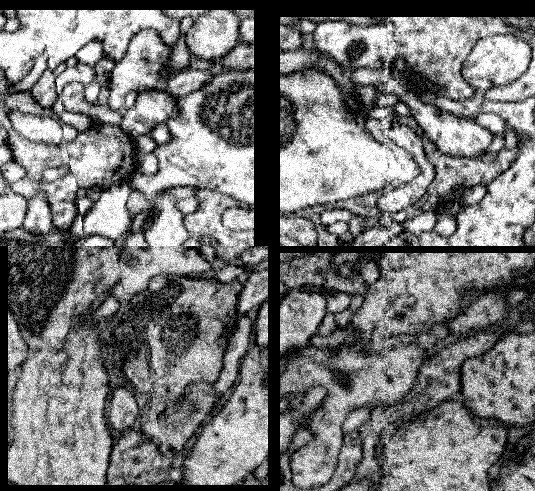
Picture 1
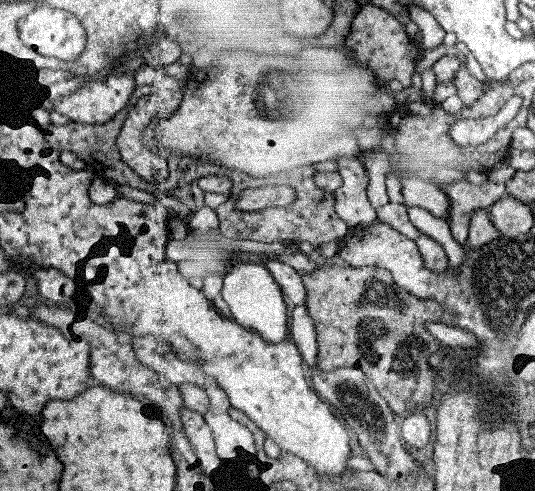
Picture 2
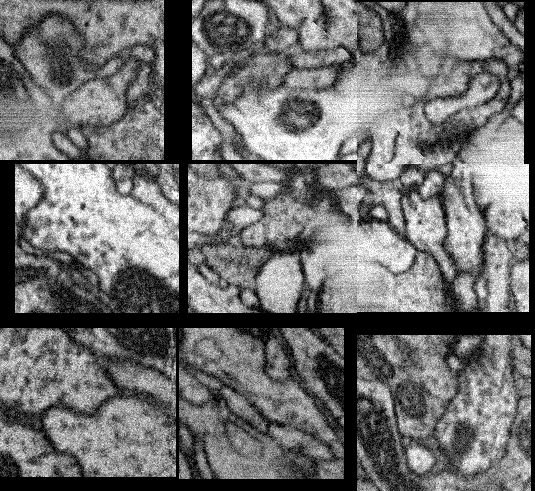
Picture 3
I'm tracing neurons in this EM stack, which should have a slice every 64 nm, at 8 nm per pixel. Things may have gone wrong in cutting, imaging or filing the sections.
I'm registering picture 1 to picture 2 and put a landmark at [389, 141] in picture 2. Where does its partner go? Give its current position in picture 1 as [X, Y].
[133, 164]

